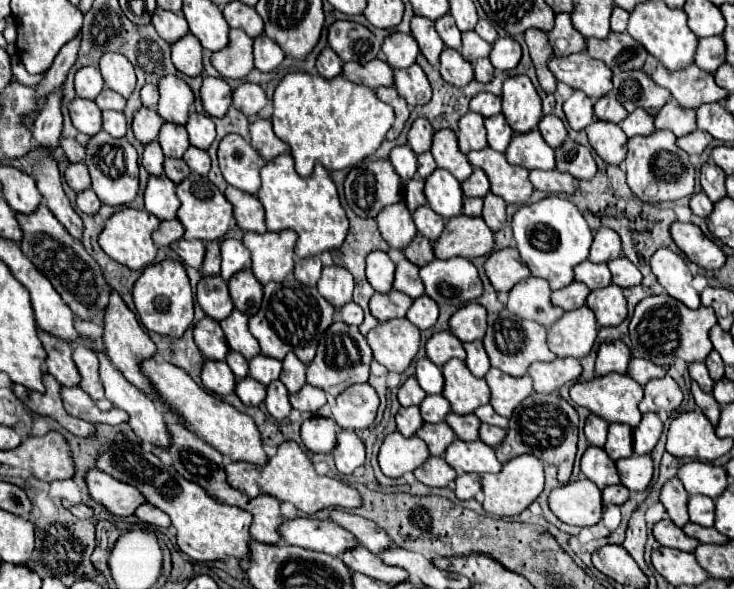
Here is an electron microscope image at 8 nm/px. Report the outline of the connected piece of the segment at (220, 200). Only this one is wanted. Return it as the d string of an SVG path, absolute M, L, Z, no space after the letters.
M191 173L187 179L183 179L177 185L177 197L181 201L177 217L185 227L185 239L213 241L213 239L225 237L225 233L229 231L229 225L233 221L233 207L225 199L225 195L207 177Z

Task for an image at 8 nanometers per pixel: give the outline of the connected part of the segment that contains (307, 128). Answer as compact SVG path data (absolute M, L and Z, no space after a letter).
M289 73L275 89L273 109L273 131L291 147L295 171L301 177L309 177L315 163L321 163L327 171L363 163L379 149L393 123L393 109L379 101L375 91L351 83L343 75L323 79L309 73Z

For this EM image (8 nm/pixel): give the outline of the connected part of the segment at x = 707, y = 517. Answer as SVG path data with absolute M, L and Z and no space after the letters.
M691 495L689 499L689 517L693 523L711 527L715 521L715 501L703 495Z

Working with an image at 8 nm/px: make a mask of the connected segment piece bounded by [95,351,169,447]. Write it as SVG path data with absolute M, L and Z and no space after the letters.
M95 351L95 353L99 357L99 377L101 377L101 383L103 383L103 389L105 389L105 397L115 407L127 411L129 425L135 431L135 435L139 435L139 439L149 441L153 445L167 447L169 445L169 433L167 433L167 427L165 427L165 415L163 415L163 411L159 411L159 407L143 391L135 389L135 385L129 385L129 381L123 377L123 373L119 373L119 369L115 369L111 365L111 361L107 359L107 355L103 351Z

